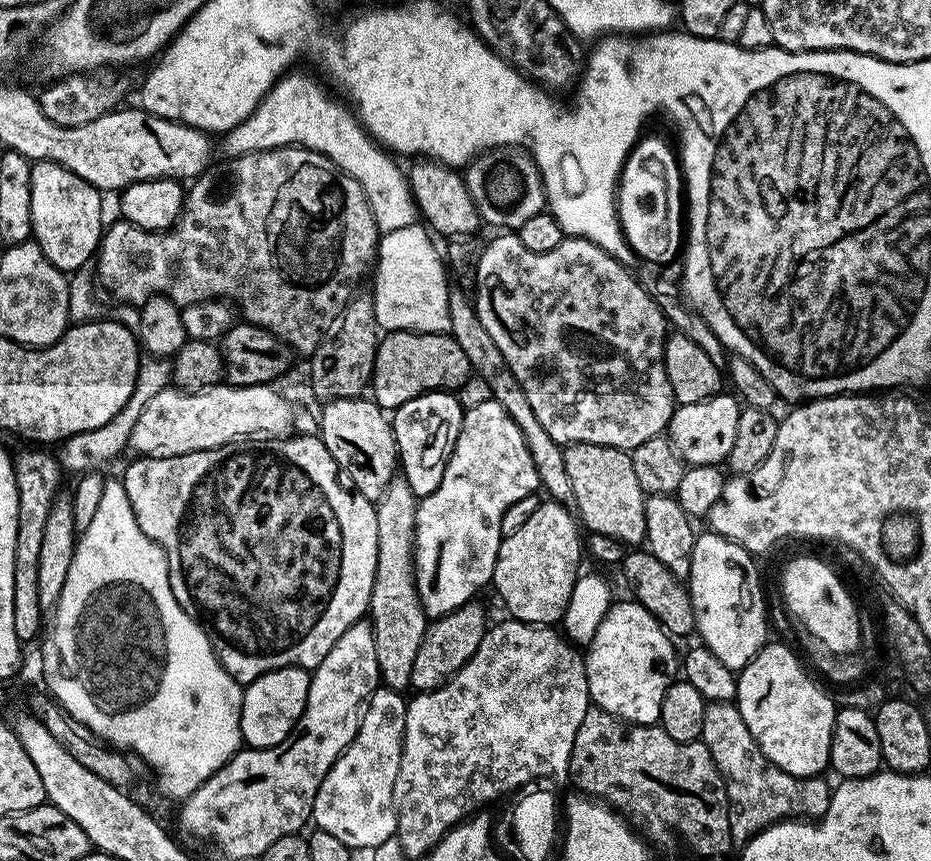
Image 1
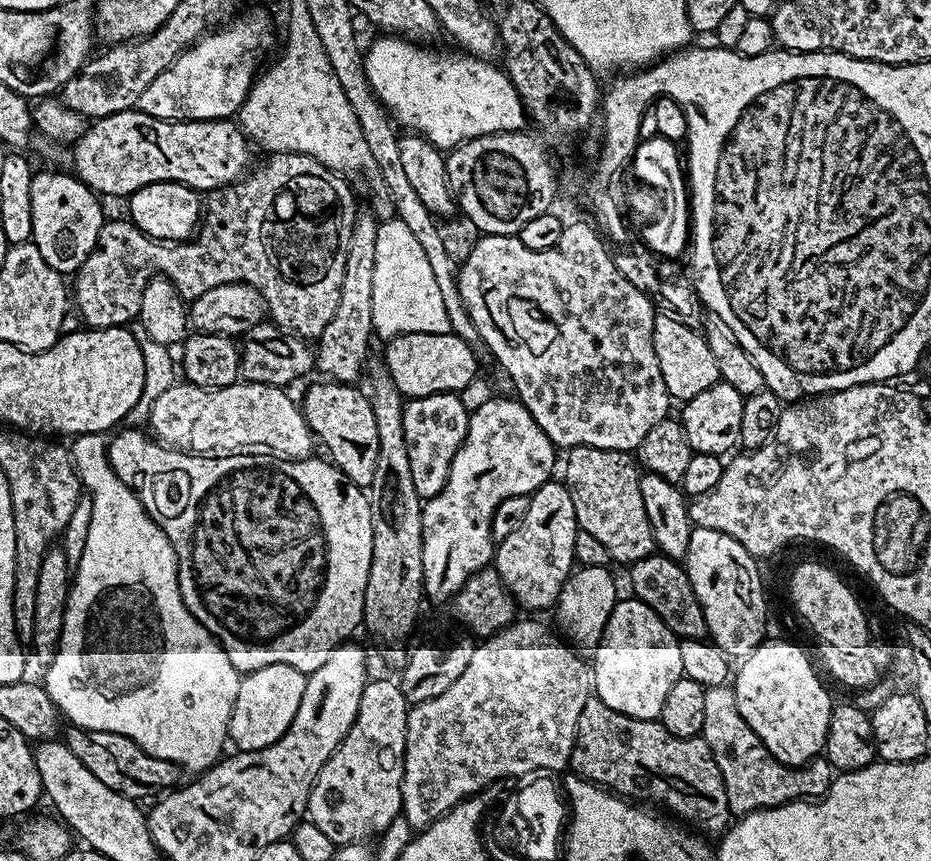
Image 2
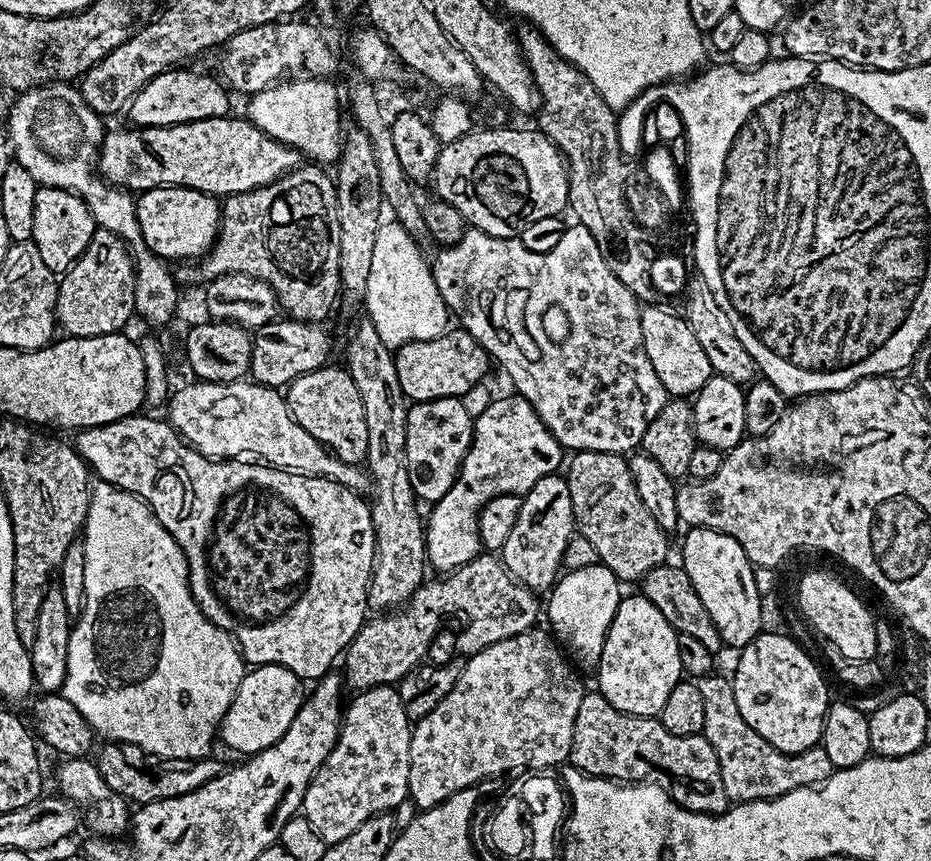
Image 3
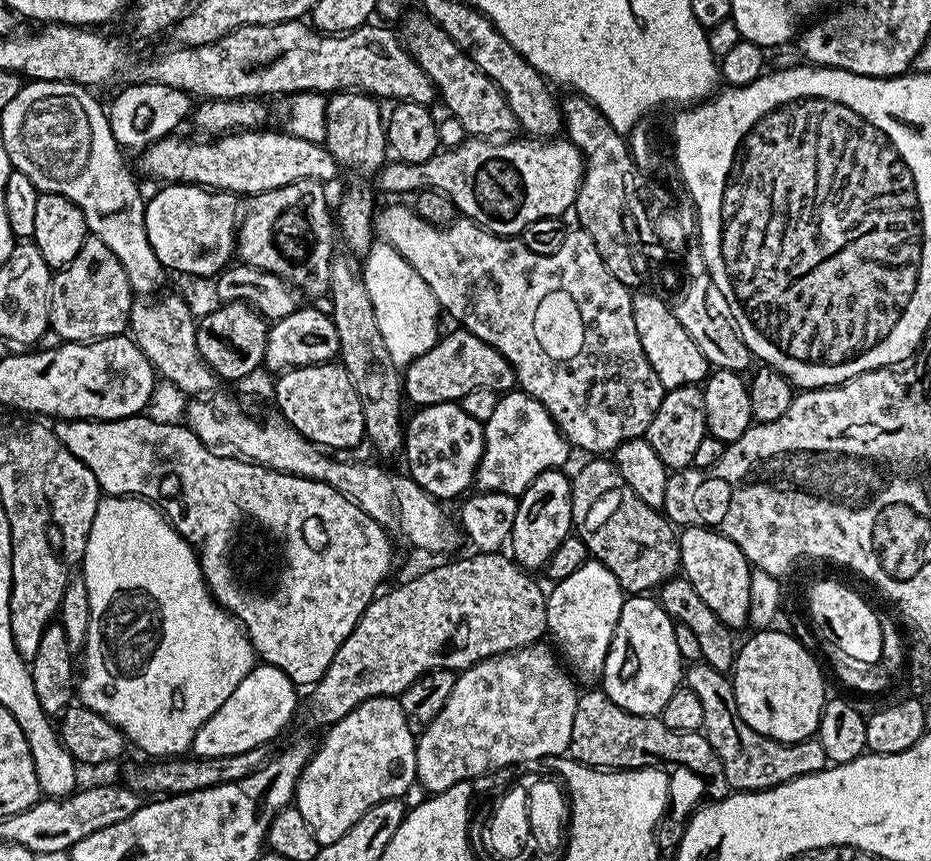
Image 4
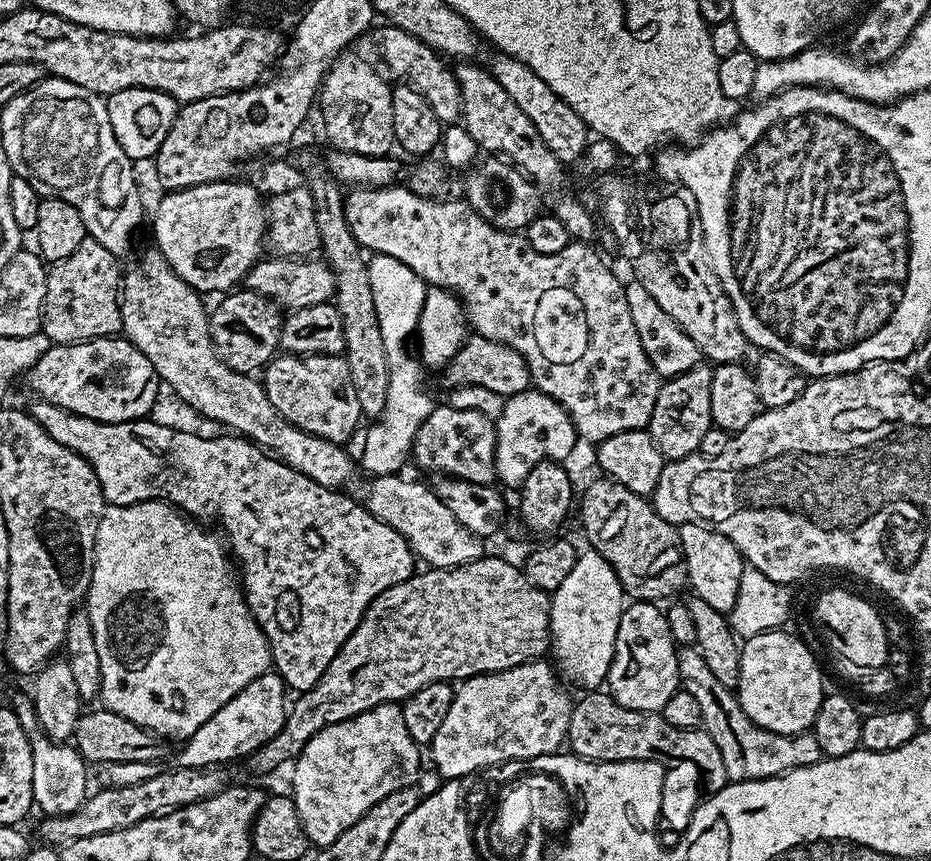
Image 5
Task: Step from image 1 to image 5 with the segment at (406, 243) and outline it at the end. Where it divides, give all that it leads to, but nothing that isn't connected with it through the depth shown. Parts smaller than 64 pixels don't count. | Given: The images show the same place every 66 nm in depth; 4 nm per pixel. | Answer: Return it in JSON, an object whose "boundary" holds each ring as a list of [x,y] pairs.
{"boundary":[[[373,255],[368,260],[368,273],[370,274],[370,290],[374,290],[374,310],[378,314],[378,326],[382,330],[382,343],[386,345],[386,362],[390,362],[390,390],[386,390],[386,406],[382,419],[373,423],[376,425],[364,436],[364,453],[358,456],[358,464],[363,471],[364,468],[368,471],[369,477],[394,476],[405,471],[404,463],[409,463],[412,443],[418,434],[418,426],[422,426],[422,422],[426,422],[426,418],[430,418],[434,407],[431,394],[424,392],[423,386],[420,385],[422,365],[414,355],[413,349],[412,352],[408,349],[408,343],[411,340],[413,343],[420,326],[420,315],[428,288],[420,276],[414,274],[414,270],[410,270],[410,266],[398,262],[398,258]]]}

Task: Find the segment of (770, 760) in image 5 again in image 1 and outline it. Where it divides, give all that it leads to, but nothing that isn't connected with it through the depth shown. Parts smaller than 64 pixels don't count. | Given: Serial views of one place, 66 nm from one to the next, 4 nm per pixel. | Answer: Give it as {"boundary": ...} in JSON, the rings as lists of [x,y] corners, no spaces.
{"boundary":[[[708,703],[699,741],[706,746],[706,750],[710,750],[714,766],[718,766],[724,776],[728,803],[731,805],[728,813],[733,845],[747,844],[763,828],[769,828],[771,824],[778,824],[782,820],[819,818],[826,814],[826,810],[830,810],[833,785],[828,785],[823,775],[795,776],[774,766],[774,762],[762,754],[746,722],[742,722],[742,714],[735,703]]]}

